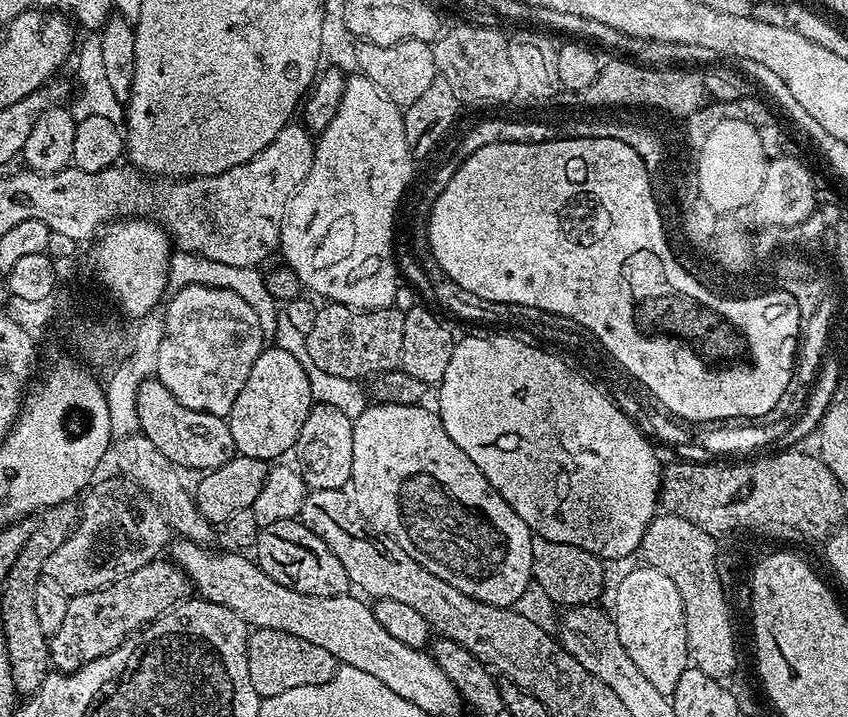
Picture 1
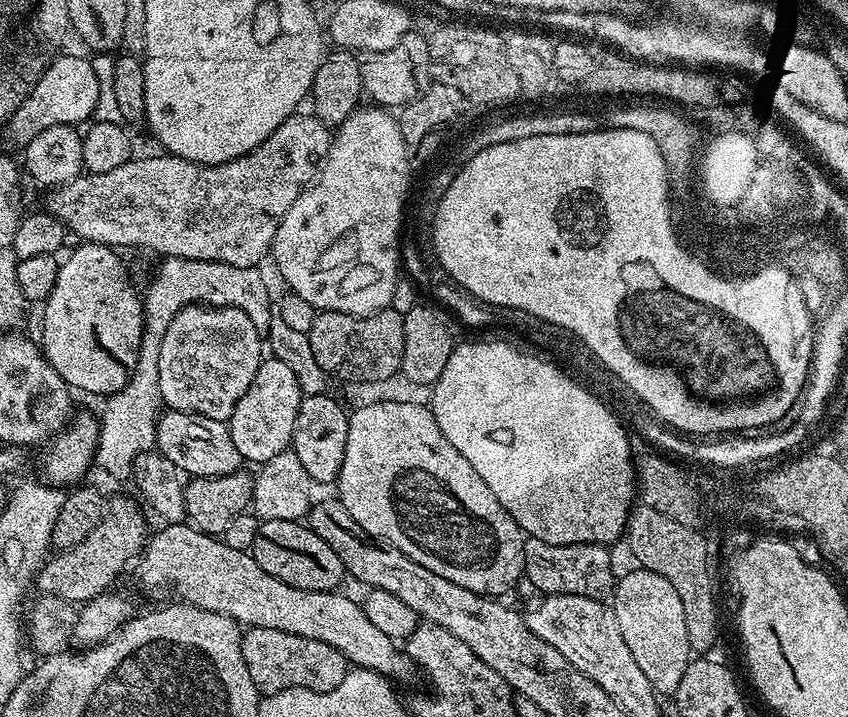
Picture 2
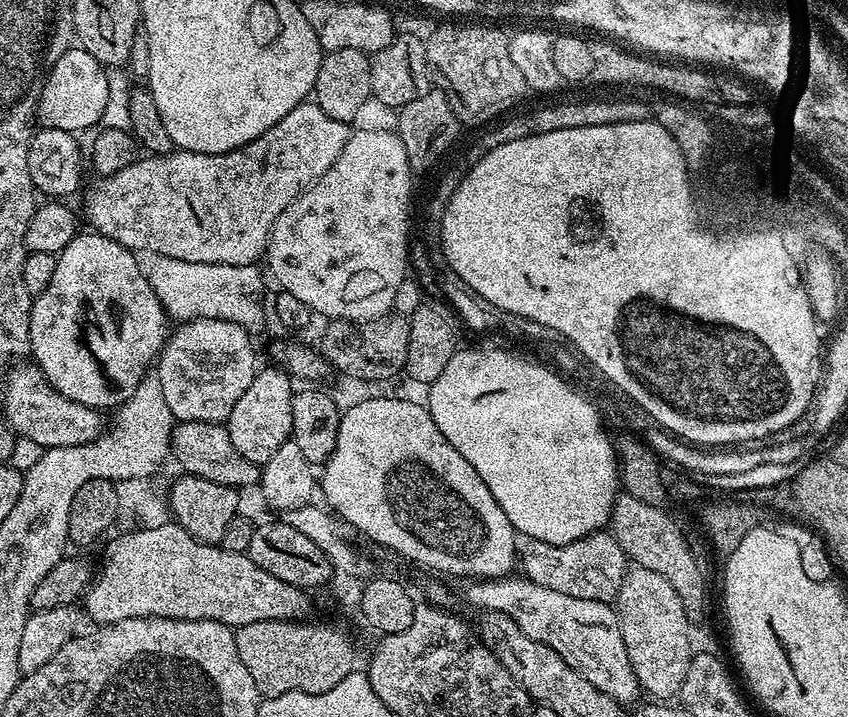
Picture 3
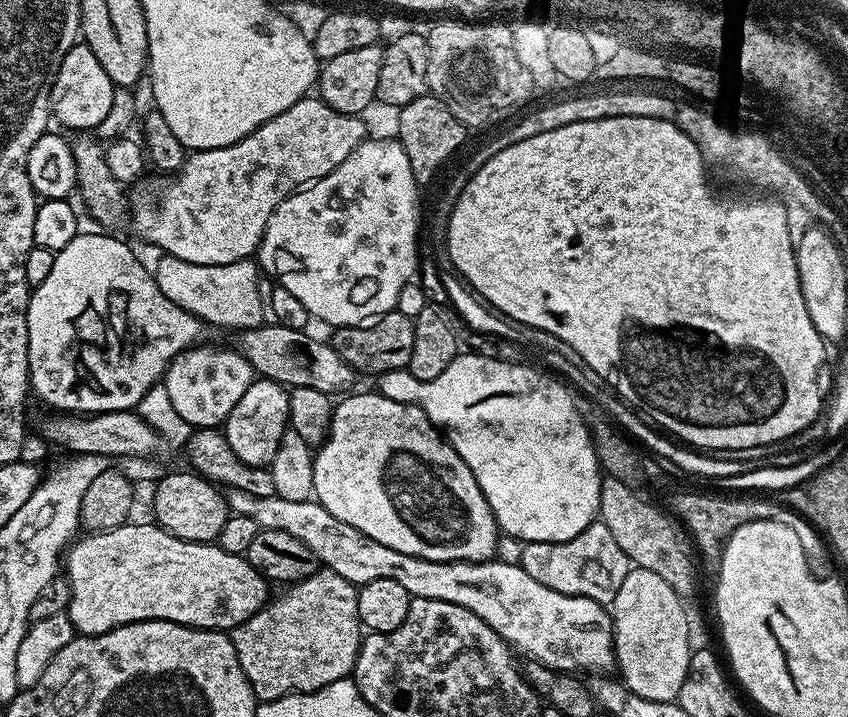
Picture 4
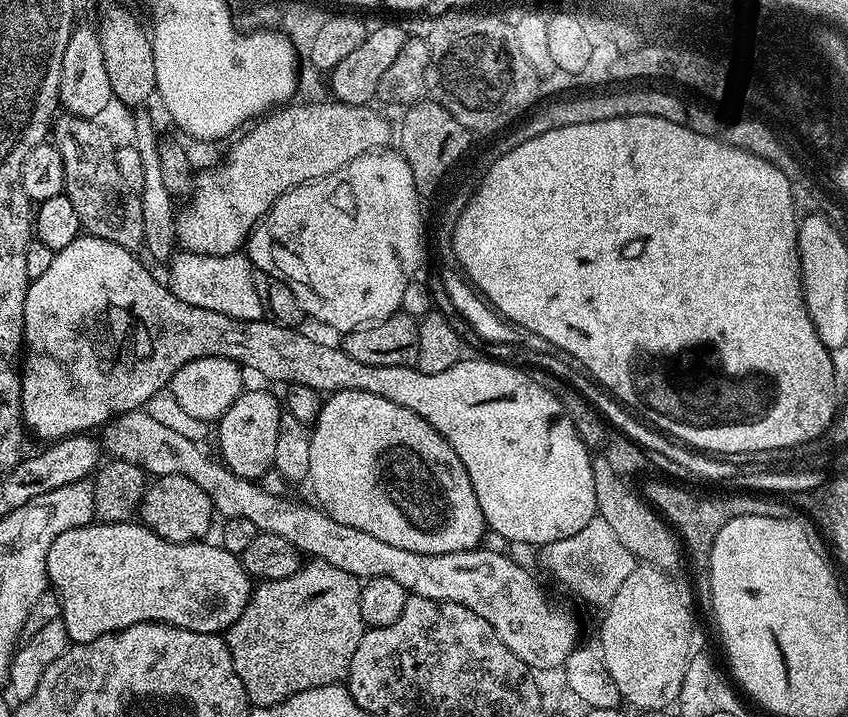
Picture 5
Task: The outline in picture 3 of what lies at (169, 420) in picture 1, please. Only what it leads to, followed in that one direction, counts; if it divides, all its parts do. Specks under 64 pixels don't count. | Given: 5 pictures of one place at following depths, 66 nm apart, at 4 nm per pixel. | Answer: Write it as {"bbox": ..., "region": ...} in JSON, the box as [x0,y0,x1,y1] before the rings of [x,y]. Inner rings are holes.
{"bbox":[172,421,260,490],"region":[[[186,421],[177,423],[172,429],[172,452],[174,460],[182,466],[181,471],[189,476],[204,478],[218,485],[230,485],[238,490],[257,487],[260,469],[257,464],[238,454],[223,423],[208,421]]]}

